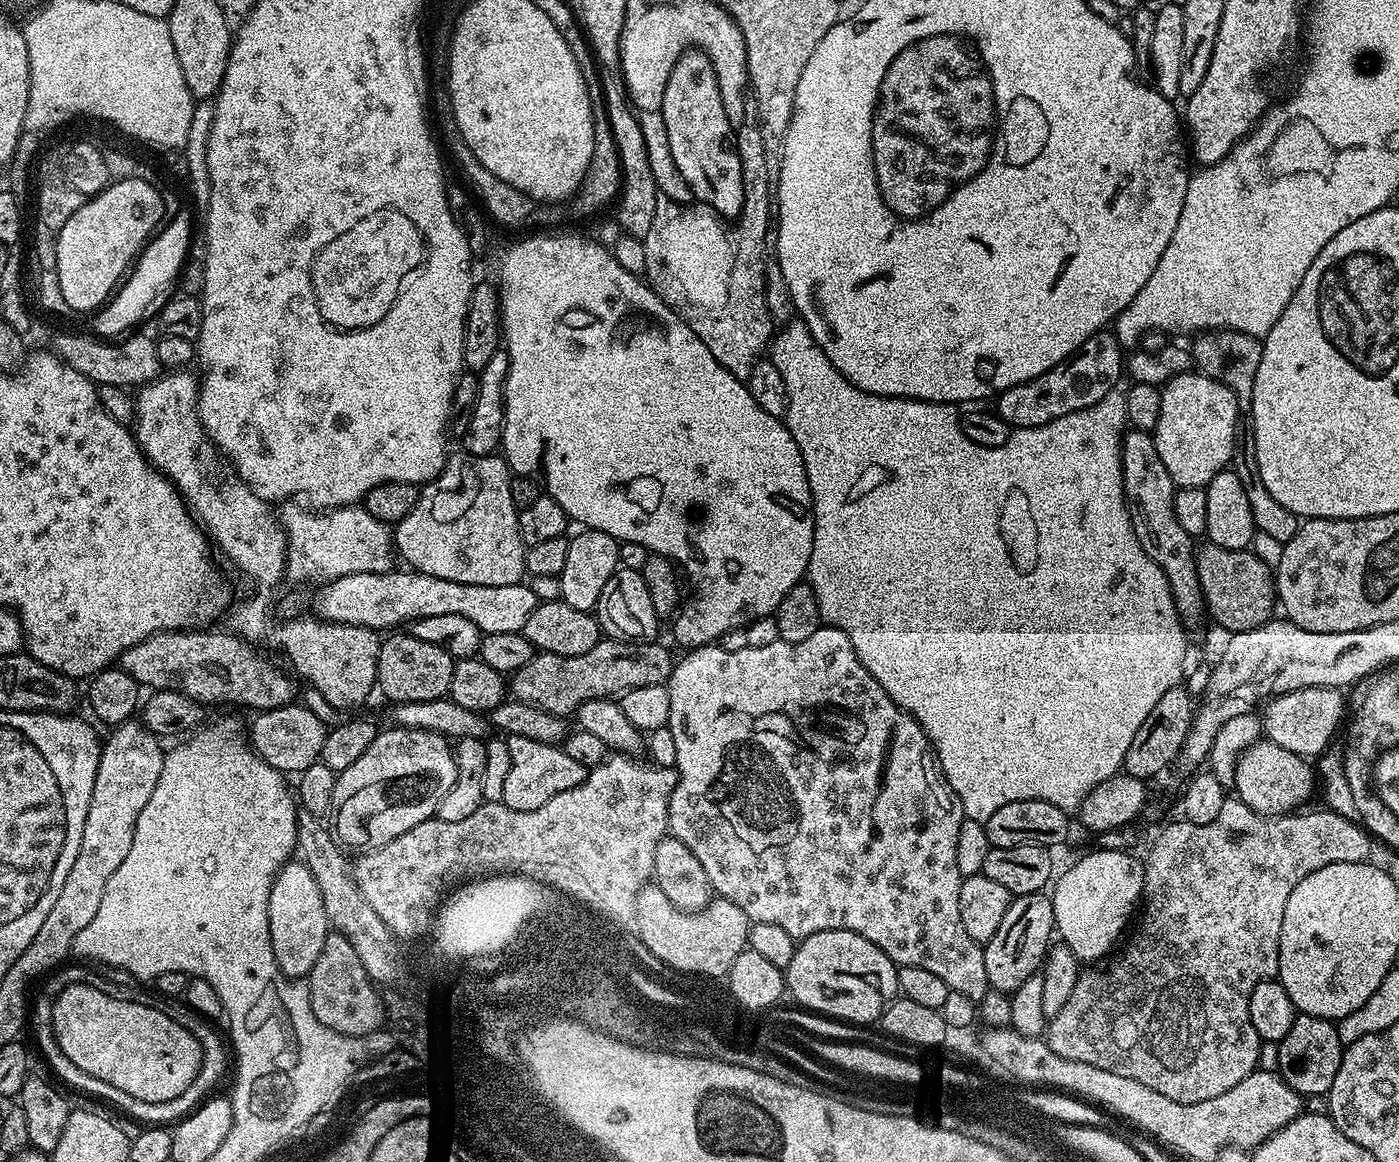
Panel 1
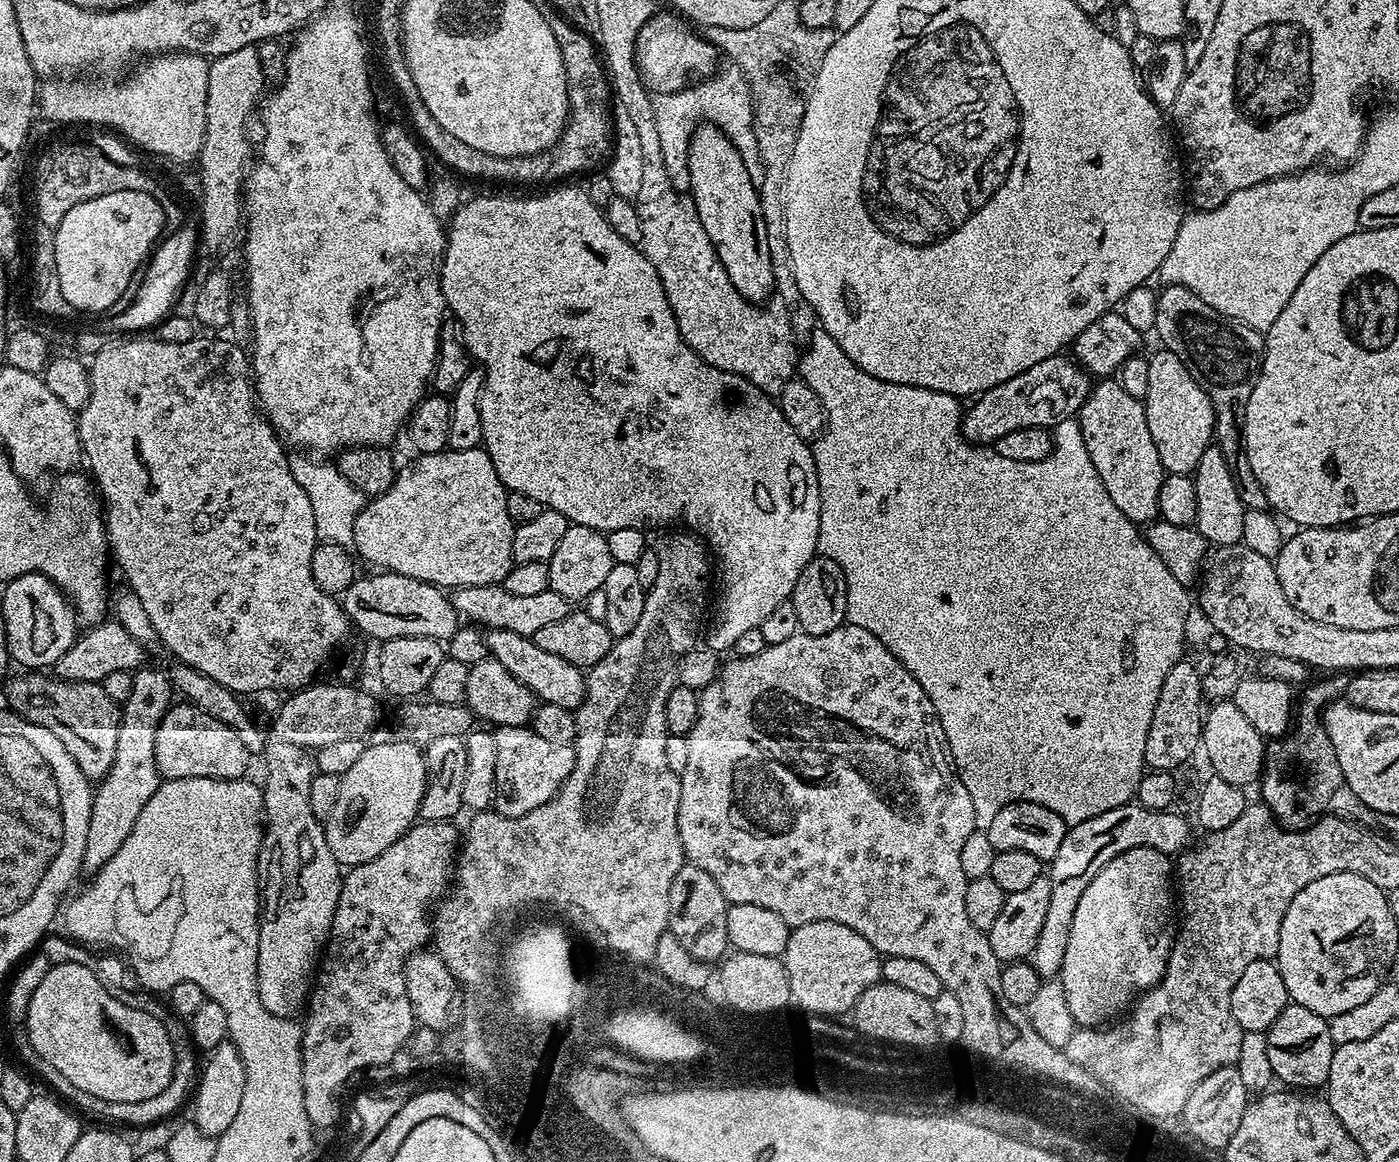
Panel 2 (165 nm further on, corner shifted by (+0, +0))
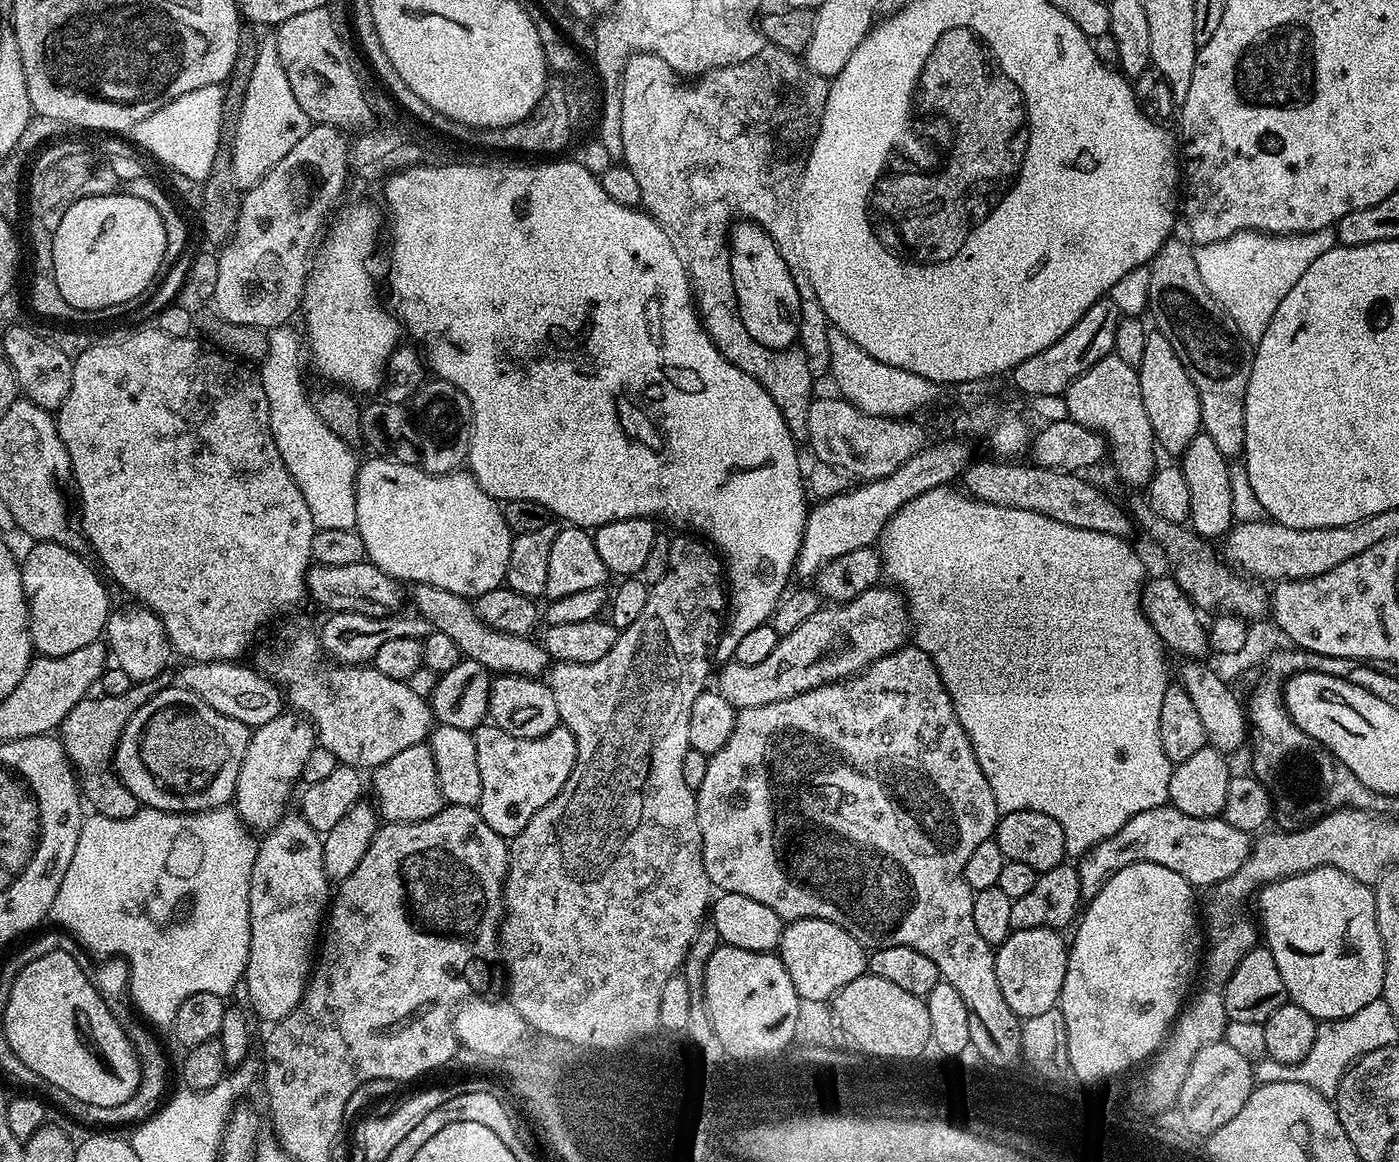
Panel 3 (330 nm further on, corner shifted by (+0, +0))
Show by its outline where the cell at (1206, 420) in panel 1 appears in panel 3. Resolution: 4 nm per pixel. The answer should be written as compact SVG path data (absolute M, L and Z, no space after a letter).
M1155 330L1149 331L1146 338L1146 351L1142 354L1138 371L1142 386L1142 403L1146 405L1146 415L1150 418L1157 445L1161 449L1165 448L1172 458L1179 457L1186 450L1186 446L1190 446L1192 439L1202 431L1198 390L1194 382L1190 382L1186 366L1182 366L1178 354L1174 354L1174 346L1170 346L1170 341Z

